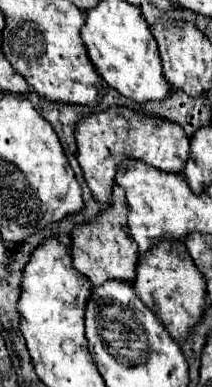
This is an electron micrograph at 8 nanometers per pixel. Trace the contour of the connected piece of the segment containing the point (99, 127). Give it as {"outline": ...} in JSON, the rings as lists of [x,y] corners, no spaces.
{"outline":[[[111,106],[101,112],[89,112],[87,116],[81,118],[81,122],[75,124],[77,160],[85,174],[87,186],[93,192],[93,198],[97,202],[109,200],[115,168],[117,164],[121,164],[125,156],[139,158],[147,162],[149,166],[165,170],[165,172],[183,170],[187,154],[189,154],[189,138],[177,122],[167,120],[167,128],[161,128],[161,124],[165,122],[159,118],[155,120],[153,116],[147,116],[127,106]]]}

